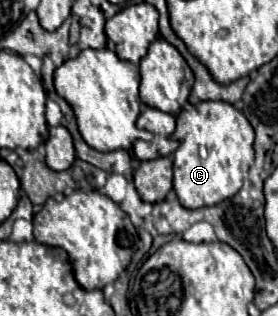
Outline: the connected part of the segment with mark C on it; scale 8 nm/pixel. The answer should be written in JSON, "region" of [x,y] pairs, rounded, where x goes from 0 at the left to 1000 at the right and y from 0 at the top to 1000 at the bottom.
{"region":[[[712,323],[712,329],[662,329],[647,361],[633,367],[633,443],[647,462],[626,481],[626,608],[655,652],[669,658],[727,658],[770,652],[813,627],[835,627],[878,576],[878,551],[914,513],[914,405],[885,380],[885,367],[849,348],[820,323]]]}

